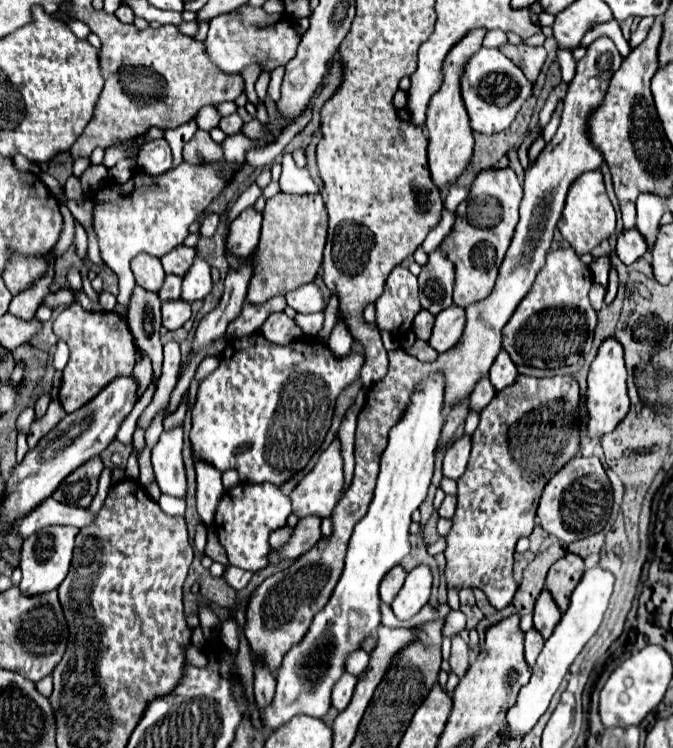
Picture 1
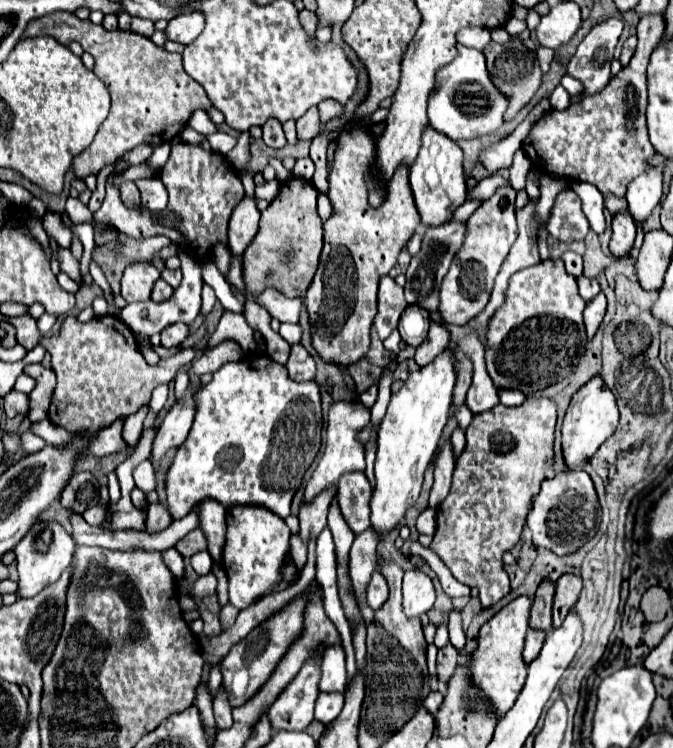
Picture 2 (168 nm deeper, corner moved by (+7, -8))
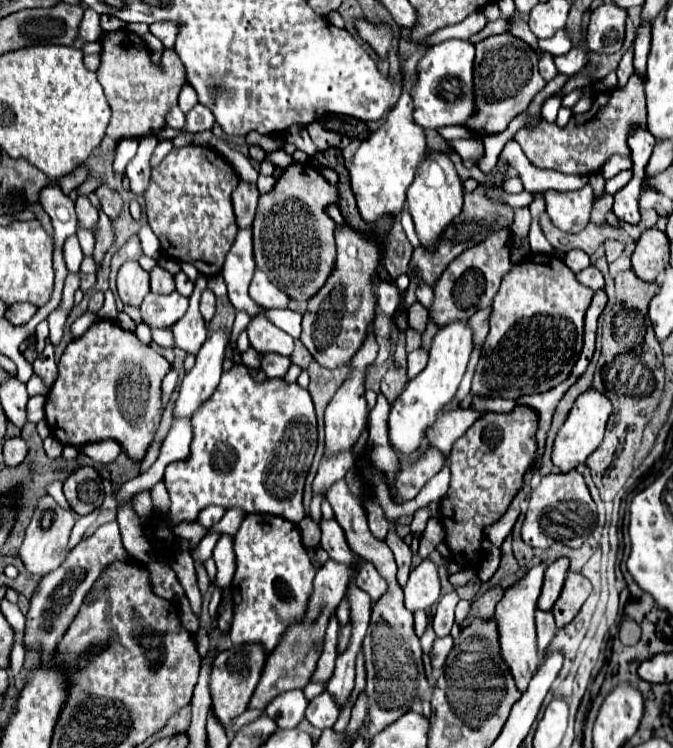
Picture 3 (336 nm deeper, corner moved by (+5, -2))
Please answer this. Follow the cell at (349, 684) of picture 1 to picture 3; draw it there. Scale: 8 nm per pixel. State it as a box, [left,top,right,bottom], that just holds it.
[306,692,338,728]

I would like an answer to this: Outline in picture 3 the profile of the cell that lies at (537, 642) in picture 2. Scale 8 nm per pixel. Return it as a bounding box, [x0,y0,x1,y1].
[536,610,558,654]

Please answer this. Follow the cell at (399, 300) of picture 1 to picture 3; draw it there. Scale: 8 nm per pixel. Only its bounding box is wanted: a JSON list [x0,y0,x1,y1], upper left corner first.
[376,282,400,316]

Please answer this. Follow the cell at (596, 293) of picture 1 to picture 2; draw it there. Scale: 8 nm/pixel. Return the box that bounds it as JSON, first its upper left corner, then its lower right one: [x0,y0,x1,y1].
[578,276,600,302]

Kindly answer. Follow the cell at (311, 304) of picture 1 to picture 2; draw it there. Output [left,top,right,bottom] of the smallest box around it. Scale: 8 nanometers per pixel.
[252,288,304,324]

